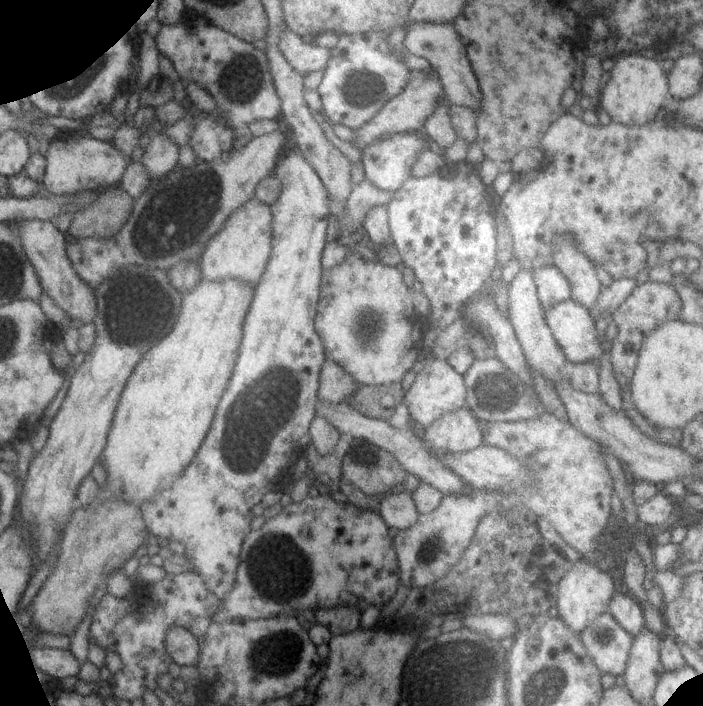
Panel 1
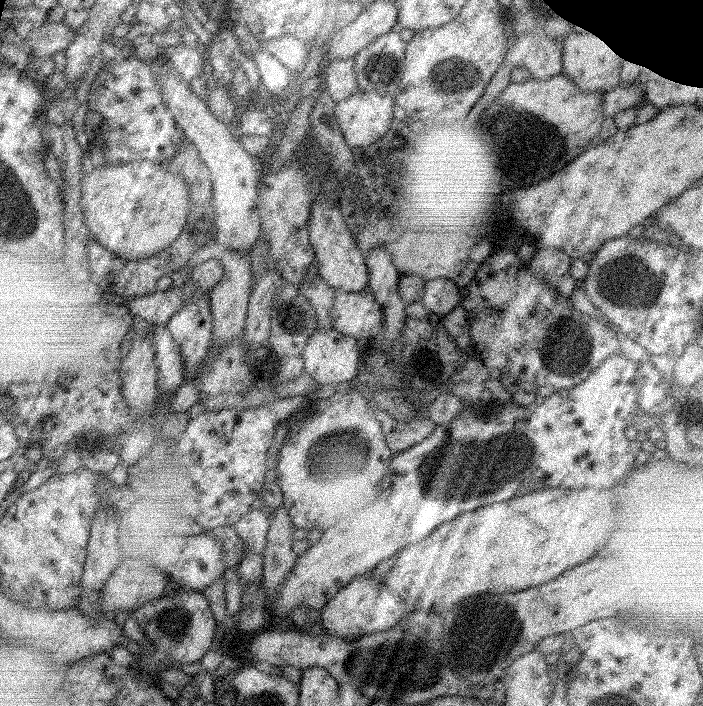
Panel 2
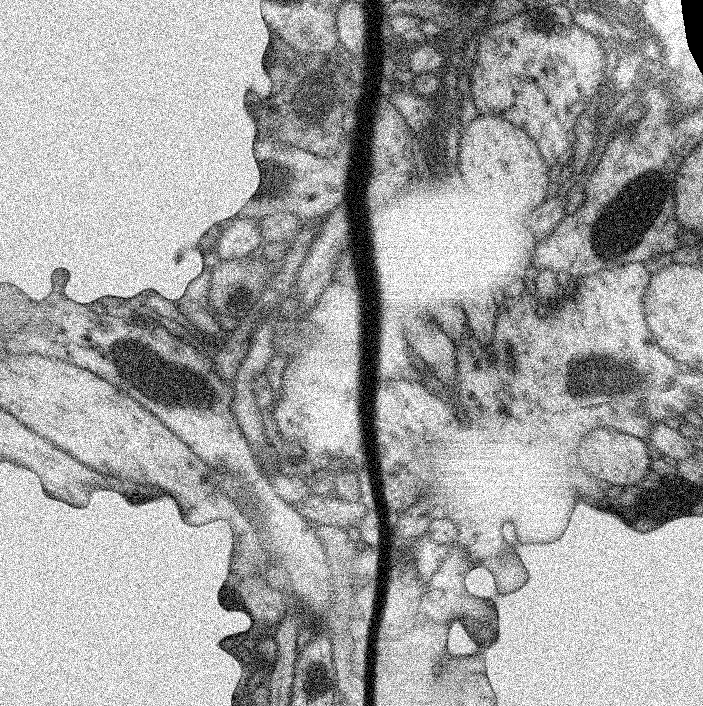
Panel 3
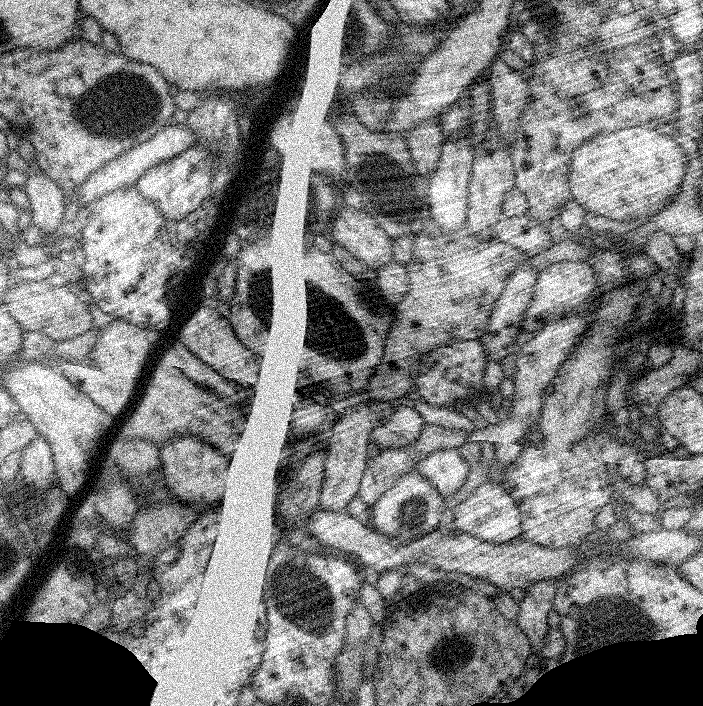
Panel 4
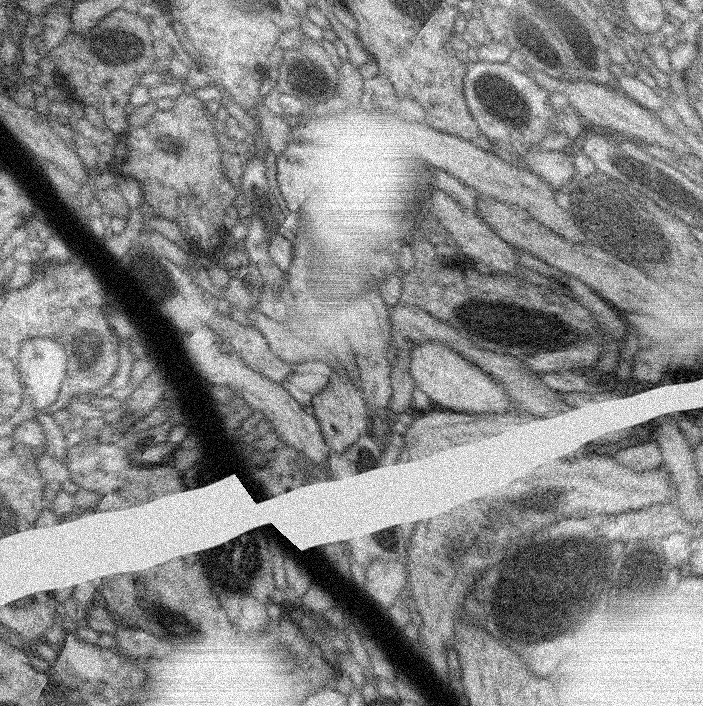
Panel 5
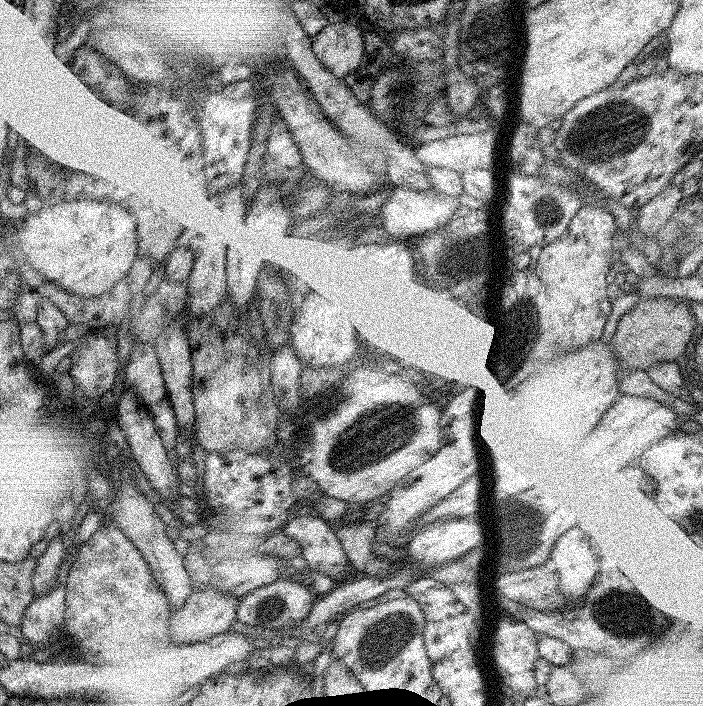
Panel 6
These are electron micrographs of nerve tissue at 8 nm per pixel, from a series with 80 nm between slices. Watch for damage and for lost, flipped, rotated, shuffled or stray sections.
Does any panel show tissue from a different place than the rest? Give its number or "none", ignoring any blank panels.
5

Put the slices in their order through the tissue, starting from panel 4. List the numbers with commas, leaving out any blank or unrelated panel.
4, 6, 2, 1, 3

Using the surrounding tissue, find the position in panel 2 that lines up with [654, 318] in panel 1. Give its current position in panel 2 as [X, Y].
[124, 261]

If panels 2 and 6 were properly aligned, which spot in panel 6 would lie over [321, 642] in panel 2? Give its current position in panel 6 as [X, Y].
[421, 565]

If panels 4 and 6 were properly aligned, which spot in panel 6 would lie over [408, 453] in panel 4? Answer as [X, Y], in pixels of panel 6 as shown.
[262, 565]

